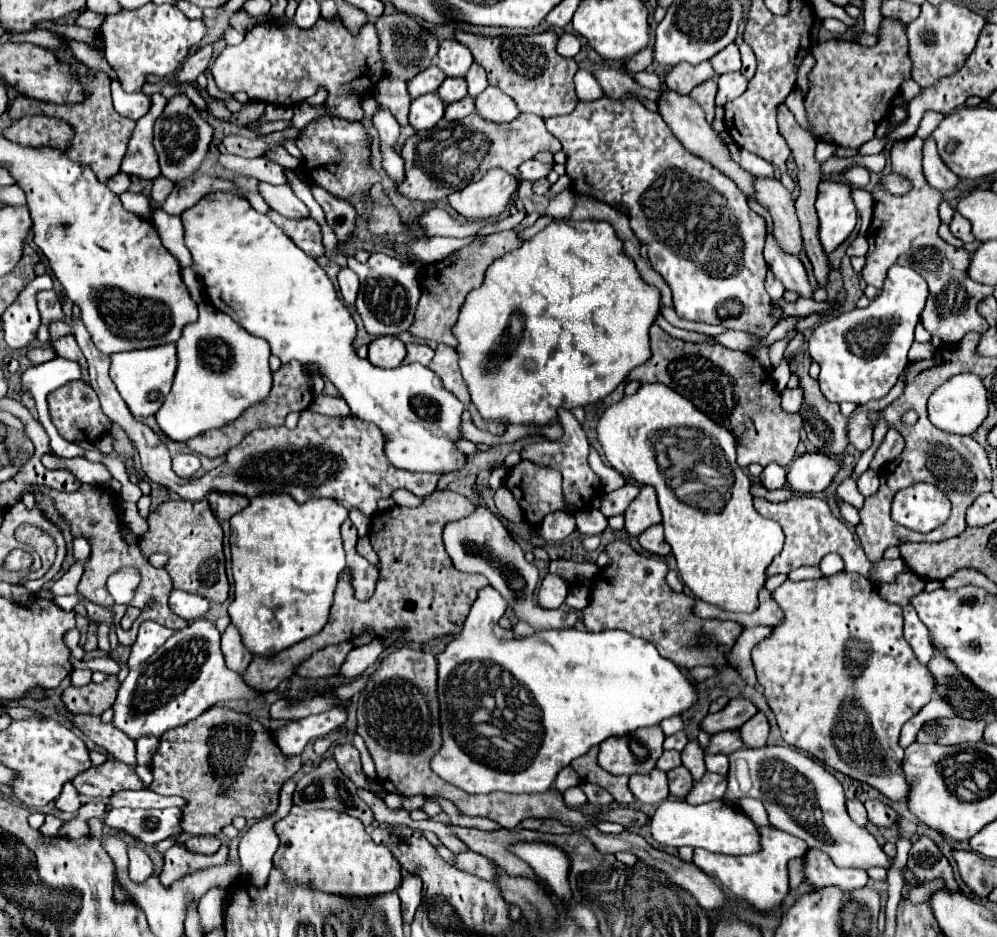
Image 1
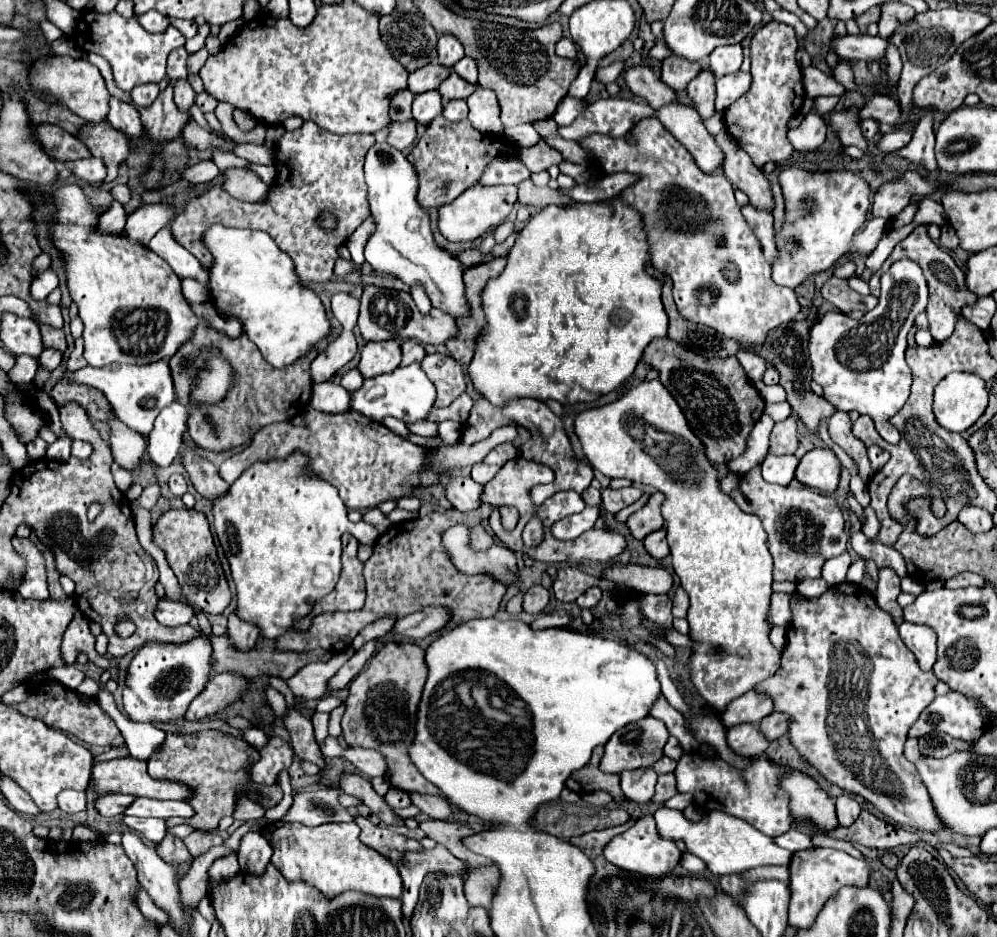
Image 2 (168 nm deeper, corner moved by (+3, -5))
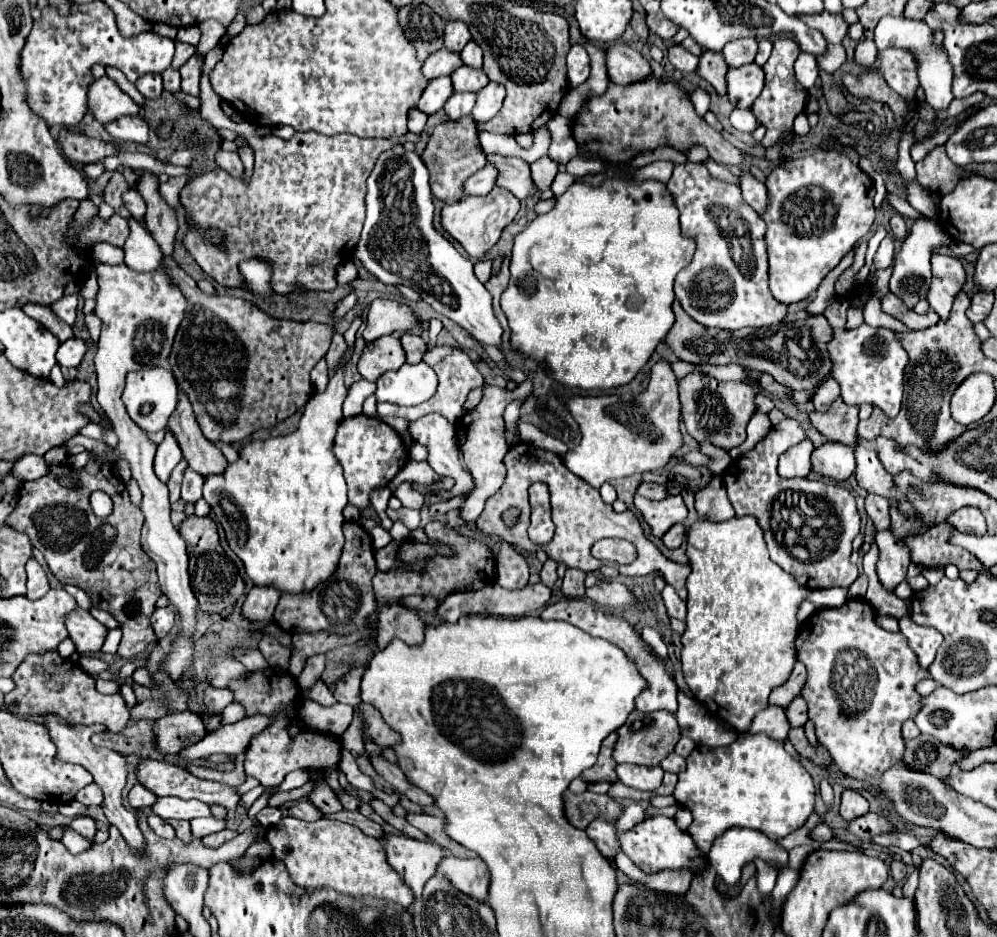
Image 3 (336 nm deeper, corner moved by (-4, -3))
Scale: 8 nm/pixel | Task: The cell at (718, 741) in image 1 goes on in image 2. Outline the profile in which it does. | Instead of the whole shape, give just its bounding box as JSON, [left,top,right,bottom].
[728,723,770,757]

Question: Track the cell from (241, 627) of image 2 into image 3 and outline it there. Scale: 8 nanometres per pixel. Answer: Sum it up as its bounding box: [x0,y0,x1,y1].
[241,587,279,621]

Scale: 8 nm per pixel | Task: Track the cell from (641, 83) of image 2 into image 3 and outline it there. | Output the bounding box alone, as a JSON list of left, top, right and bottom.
[607,45,653,85]

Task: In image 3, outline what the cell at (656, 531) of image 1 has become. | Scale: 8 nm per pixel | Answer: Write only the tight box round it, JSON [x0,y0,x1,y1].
[661,523,685,549]

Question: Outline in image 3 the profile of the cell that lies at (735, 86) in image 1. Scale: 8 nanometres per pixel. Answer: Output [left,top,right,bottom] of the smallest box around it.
[727,63,763,109]

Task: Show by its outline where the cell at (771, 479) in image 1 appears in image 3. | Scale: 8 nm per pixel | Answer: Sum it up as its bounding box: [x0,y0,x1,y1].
[777,439,813,479]

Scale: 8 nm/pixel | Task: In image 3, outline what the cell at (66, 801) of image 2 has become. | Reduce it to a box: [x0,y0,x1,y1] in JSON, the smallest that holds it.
[75,783,103,805]

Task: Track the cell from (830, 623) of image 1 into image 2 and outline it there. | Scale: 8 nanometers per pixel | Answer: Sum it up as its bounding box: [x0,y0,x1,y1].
[756,583,946,831]

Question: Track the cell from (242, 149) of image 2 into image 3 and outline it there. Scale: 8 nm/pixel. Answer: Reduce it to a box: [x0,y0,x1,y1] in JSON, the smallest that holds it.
[237,143,253,173]

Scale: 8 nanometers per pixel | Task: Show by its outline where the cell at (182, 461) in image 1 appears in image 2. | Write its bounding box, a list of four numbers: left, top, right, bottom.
[168,475,188,497]

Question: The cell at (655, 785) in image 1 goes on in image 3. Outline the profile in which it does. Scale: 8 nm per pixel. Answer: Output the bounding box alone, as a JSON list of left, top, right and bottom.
[617,765,663,791]

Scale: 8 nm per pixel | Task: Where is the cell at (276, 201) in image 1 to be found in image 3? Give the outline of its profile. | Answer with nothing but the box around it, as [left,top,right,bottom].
[215,149,245,181]

